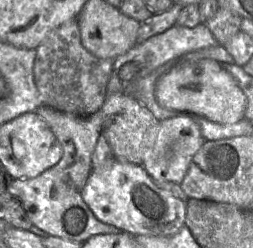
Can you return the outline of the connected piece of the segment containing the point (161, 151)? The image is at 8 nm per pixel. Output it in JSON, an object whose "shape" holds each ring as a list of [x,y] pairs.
{"shape":[[[174,116],[160,121],[154,144],[142,161],[142,166],[154,182],[181,184],[188,167],[205,140],[199,124],[188,116]]]}

